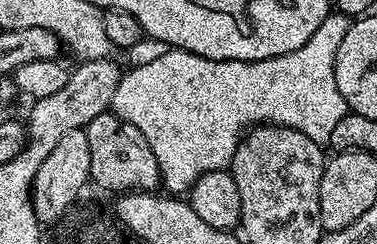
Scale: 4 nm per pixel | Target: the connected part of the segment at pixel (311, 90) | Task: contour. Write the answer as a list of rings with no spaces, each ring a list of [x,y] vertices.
[[[323,38],[305,41],[305,45],[301,45],[301,49],[293,49],[293,53],[248,63],[236,59],[210,59],[182,49],[171,49],[165,53],[157,62],[158,69],[163,70],[163,83],[157,84],[155,91],[145,92],[143,103],[133,104],[129,112],[131,123],[141,129],[145,141],[149,141],[149,149],[153,149],[153,157],[157,157],[162,186],[171,193],[187,193],[205,173],[224,170],[248,126],[247,107],[251,107],[255,121],[292,127],[317,144],[330,144],[337,121],[349,114],[349,108],[335,80],[339,40]]]

